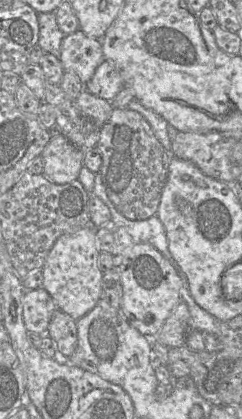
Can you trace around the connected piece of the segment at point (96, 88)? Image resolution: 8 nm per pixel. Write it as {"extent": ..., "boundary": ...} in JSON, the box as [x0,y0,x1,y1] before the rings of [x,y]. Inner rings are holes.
{"extent":[84,59,124,101],"boundary":[[[104,59],[84,85],[84,89],[95,96],[112,101],[123,86],[124,80],[119,69],[112,61]]]}

